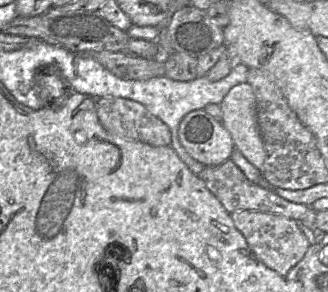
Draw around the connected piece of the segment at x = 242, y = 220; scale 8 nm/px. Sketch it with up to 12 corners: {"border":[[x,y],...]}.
{"border":[[241,210],[235,227],[265,266],[286,276],[310,243],[301,224]]}

